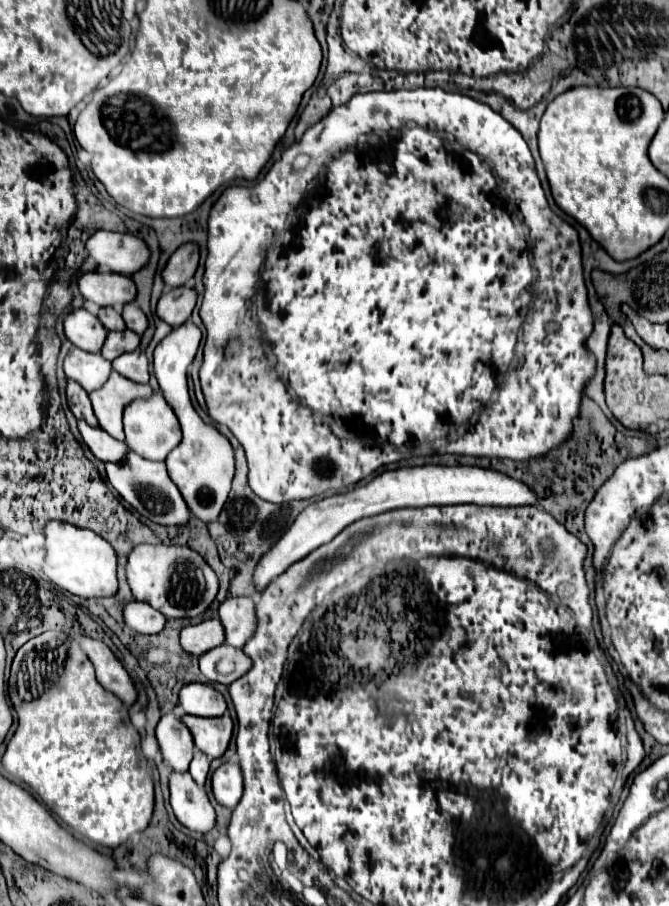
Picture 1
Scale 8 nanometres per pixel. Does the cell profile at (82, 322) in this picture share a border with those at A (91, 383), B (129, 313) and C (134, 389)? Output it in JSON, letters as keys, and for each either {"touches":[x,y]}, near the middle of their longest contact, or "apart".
{"A":{"touches":[86,350]},"B":"apart","C":"apart"}

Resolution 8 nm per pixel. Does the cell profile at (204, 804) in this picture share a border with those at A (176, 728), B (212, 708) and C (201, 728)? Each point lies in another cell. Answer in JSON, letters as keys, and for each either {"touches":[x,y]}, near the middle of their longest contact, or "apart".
{"A":{"touches":[179,771]},"B":"apart","C":"apart"}

